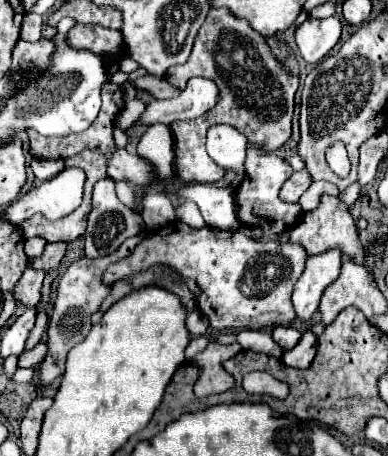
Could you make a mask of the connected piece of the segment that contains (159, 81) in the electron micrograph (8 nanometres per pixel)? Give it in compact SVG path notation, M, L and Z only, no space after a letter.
M144 76L138 78L134 84L138 90L146 90L148 94L152 94L154 98L174 98L180 94L178 88L174 88L170 82L166 82L164 78L158 76Z

